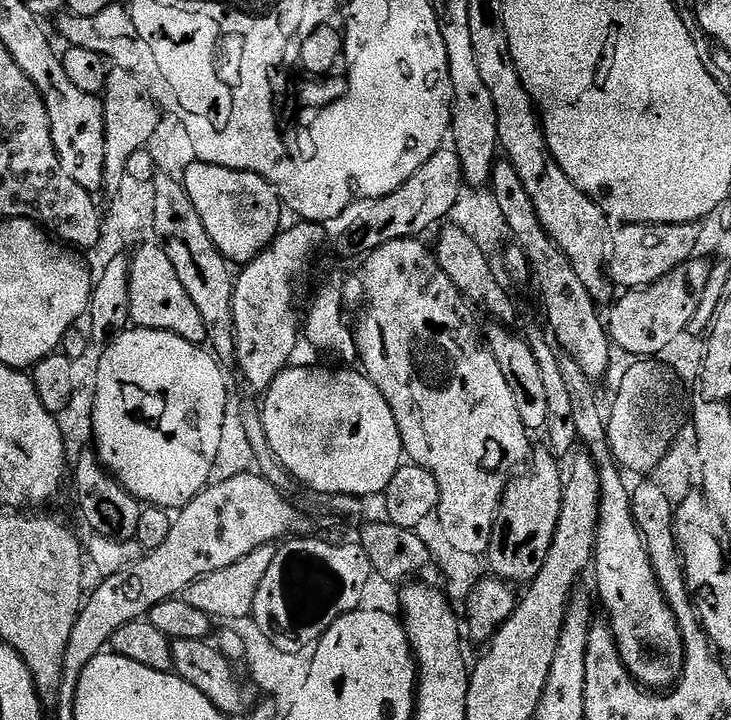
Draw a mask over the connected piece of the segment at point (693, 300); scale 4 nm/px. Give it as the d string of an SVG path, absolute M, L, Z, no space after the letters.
M693 258L687 264L678 266L670 274L662 279L647 285L643 290L632 290L617 302L612 308L612 313L607 313L606 327L612 343L617 349L629 352L632 358L656 358L659 352L664 352L668 347L675 345L688 332L691 319L699 310L699 303L702 302L703 290L710 279L713 265L701 258Z

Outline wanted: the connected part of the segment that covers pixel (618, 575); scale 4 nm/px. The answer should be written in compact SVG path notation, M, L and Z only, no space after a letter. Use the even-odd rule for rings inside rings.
M615 463L600 464L600 522L597 529L596 550L594 553L594 572L600 586L600 596L604 599L604 606L612 618L610 627L617 647L620 649L621 659L641 685L652 690L668 690L679 681L684 674L684 636L680 633L680 624L676 621L676 614L664 589L660 587L660 579L656 577L656 570L652 565L652 558L648 553L648 545L644 542L644 535L636 524L632 514L632 497L630 488L624 485L621 469Z

